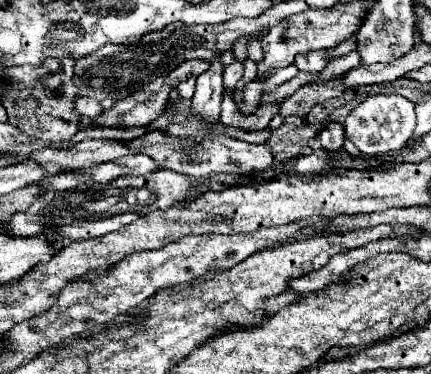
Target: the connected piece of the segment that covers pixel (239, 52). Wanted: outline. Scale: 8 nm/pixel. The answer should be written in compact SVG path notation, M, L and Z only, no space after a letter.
M245 35L245 37L237 39L237 43L233 45L233 53L235 53L237 61L245 61L247 59L247 43L251 39L261 39L261 35Z

